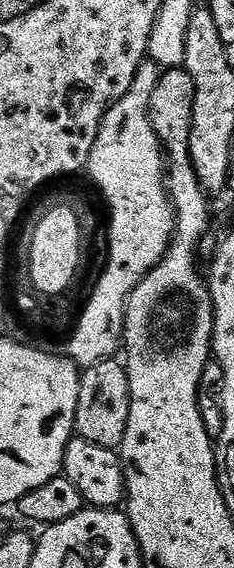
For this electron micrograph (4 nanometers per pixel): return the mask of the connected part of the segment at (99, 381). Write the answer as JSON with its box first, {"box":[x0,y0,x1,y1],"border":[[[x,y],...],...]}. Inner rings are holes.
{"box":[75,360,131,451],"border":[[[109,360],[87,367],[80,375],[75,433],[81,438],[90,440],[90,444],[119,451],[126,436],[131,403],[128,372],[123,361]]]}

